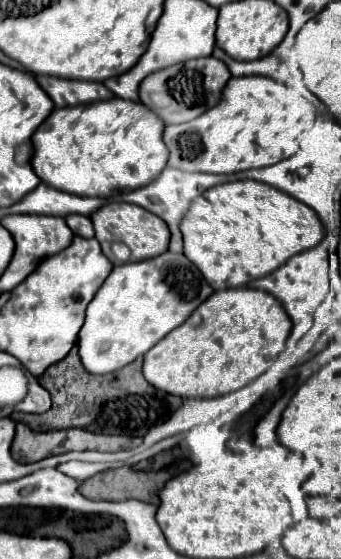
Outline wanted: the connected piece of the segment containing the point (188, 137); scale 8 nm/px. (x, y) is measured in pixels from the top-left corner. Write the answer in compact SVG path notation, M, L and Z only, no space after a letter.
M265 76L231 78L221 102L199 118L165 128L165 144L171 152L167 166L185 172L233 174L277 164L299 150L301 138L317 118L315 106L297 90Z

